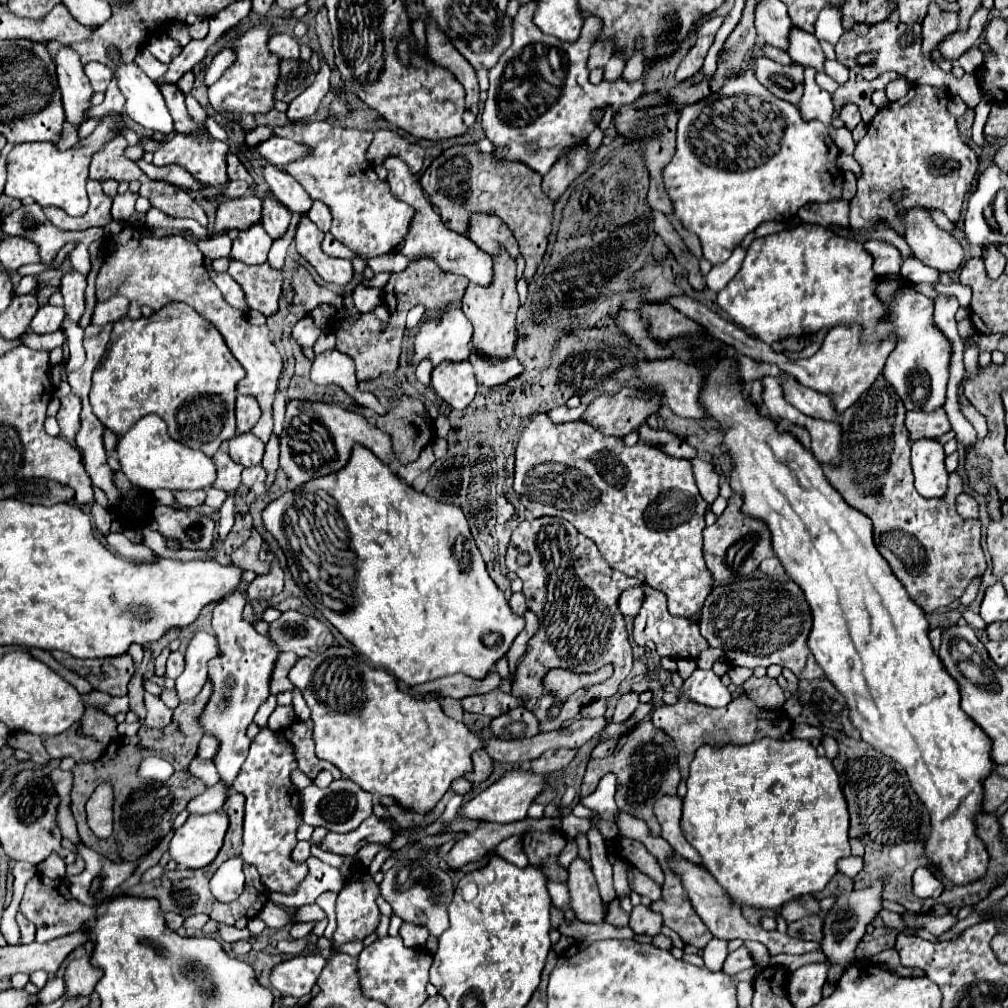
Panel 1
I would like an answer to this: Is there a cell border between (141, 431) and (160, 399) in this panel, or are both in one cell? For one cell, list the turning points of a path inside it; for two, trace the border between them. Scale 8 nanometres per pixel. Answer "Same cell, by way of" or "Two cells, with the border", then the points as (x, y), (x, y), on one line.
Two cells, with the border (118, 437), (128, 432), (144, 416), (156, 414), (166, 423), (170, 438), (190, 448), (201, 450), (206, 456), (213, 457)

